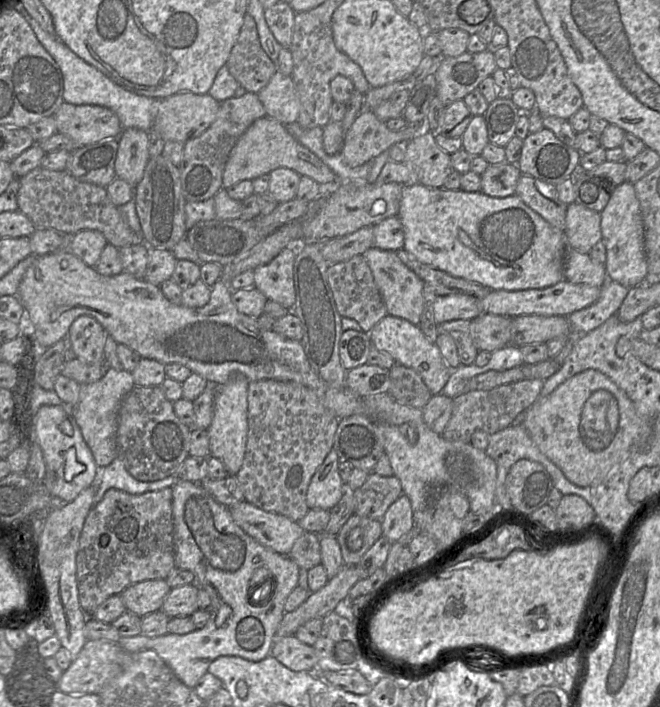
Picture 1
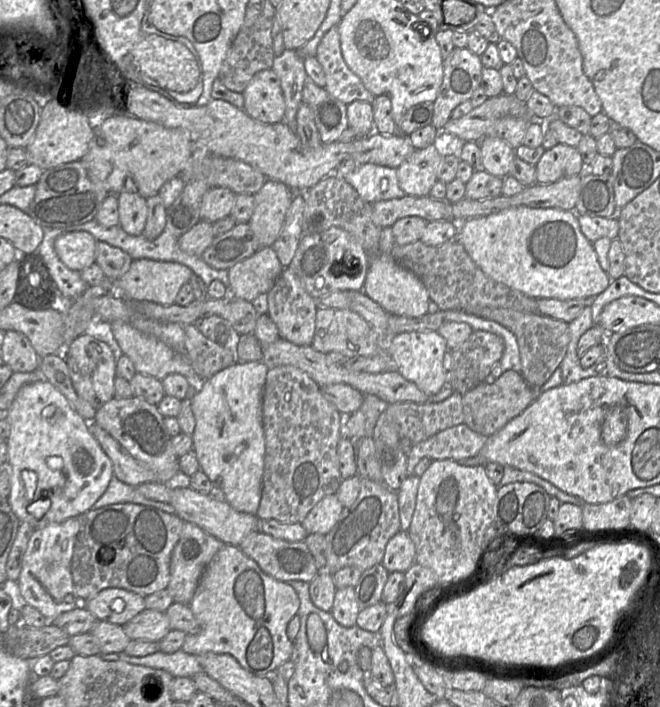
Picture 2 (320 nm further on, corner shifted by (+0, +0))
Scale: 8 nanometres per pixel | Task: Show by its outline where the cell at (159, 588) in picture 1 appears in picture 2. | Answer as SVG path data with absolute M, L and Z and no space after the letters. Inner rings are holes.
M122 588L101 590L93 598L81 602L98 621L124 625L145 607L145 597Z

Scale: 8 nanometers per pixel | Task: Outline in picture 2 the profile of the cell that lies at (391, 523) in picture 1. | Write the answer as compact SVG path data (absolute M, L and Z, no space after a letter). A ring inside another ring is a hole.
M400 530L388 541L382 565L389 573L405 573L415 563L415 555L415 545L408 532Z

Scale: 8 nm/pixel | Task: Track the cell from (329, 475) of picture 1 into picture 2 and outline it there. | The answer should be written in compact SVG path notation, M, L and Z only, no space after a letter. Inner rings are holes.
M336 494L325 496L310 510L302 525L308 534L326 535L339 520L343 508Z

